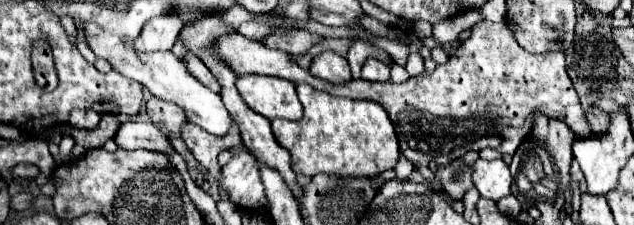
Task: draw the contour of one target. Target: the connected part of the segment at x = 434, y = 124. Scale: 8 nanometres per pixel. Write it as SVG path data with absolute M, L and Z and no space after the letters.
M504 21L476 23L470 39L460 45L456 55L452 55L446 65L436 65L434 73L410 77L400 85L390 81L370 83L364 79L356 79L346 85L332 85L312 77L306 69L300 69L284 51L268 49L262 43L246 37L242 39L240 33L222 37L216 43L216 53L226 59L226 63L238 75L274 75L294 83L308 83L336 97L380 103L396 129L400 153L414 163L414 169L418 169L418 165L428 165L430 161L440 167L462 157L466 151L482 151L484 147L514 155L516 147L530 133L532 109L540 109L550 117L562 119L578 137L592 135L578 95L566 73L564 53L524 51L510 35L510 29Z

